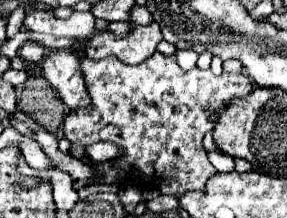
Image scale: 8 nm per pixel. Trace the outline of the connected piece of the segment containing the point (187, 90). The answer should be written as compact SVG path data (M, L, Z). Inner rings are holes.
M154 53L150 59L144 63L130 67L124 65L116 57L108 59L80 59L80 75L84 77L86 89L90 93L92 105L80 111L72 111L66 121L64 121L64 137L72 143L70 153L78 157L80 161L86 163L86 147L98 141L110 141L116 143L118 147L124 149L124 157L116 159L116 163L88 163L92 165L98 173L100 185L110 185L110 183L120 183L126 175L132 175L132 179L142 187L158 187L162 195L174 195L182 197L188 191L198 191L204 189L208 177L216 173L214 165L208 161L206 151L202 147L202 137L212 131L212 121L210 115L216 113L216 109L224 109L226 101L230 101L230 93L240 93L240 97L246 97L256 84L246 75L232 75L232 73L222 73L214 75L210 69L202 71L198 67L192 67L190 71L180 69L176 57L166 57L162 53ZM114 165L122 167L122 173L114 171Z

